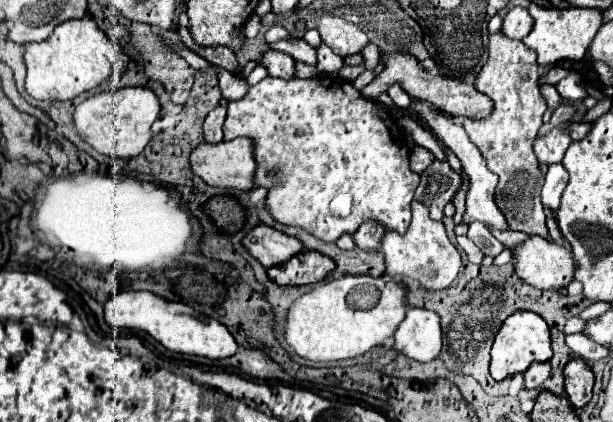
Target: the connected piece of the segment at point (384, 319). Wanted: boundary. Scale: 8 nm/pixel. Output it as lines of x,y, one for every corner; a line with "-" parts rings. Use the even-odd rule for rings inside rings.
346,275
340,279
328,281
316,287
314,291
306,293
304,297
296,299
296,303
292,305
292,311
288,311
286,341
288,345
294,347
294,351
300,357
306,357
312,361
340,361
340,359
356,357
390,339
392,333
398,329
400,321
404,319
406,307
408,307
406,287
402,283
396,283
396,281
386,283
370,275
-
364,283
376,285
382,297
376,307
368,311
358,311
346,303
346,295
356,285
364,285

